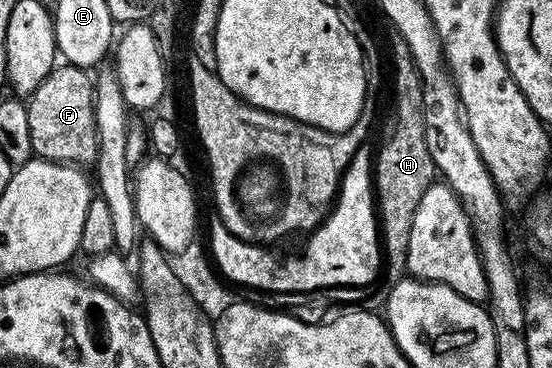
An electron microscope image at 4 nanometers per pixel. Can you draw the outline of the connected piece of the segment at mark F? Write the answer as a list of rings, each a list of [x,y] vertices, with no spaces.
[[[68,62],[58,63],[39,82],[32,96],[27,100],[27,123],[31,126],[31,146],[34,157],[43,160],[55,160],[60,164],[93,166],[97,163],[97,127],[95,126],[95,80],[86,69],[76,68]]]

